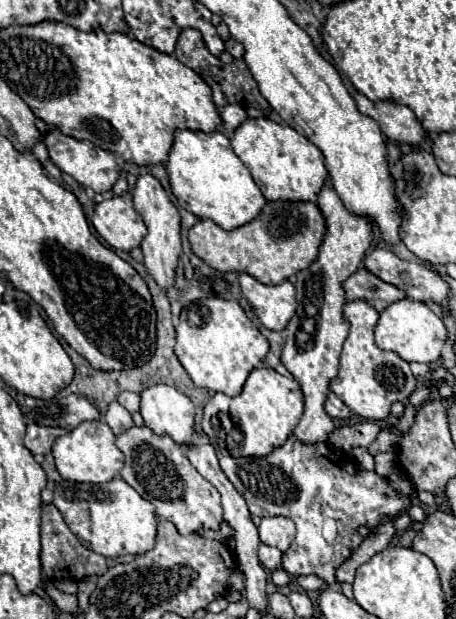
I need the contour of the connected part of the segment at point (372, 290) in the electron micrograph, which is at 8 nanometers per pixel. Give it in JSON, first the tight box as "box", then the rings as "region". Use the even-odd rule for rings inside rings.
{"box":[343,268,407,312],"region":[[[365,268],[357,270],[353,276],[349,276],[343,284],[347,300],[363,300],[367,304],[373,304],[379,312],[383,312],[389,304],[407,298],[405,292],[401,292],[397,286],[383,282],[381,278],[373,276],[371,272],[365,272]]]}

